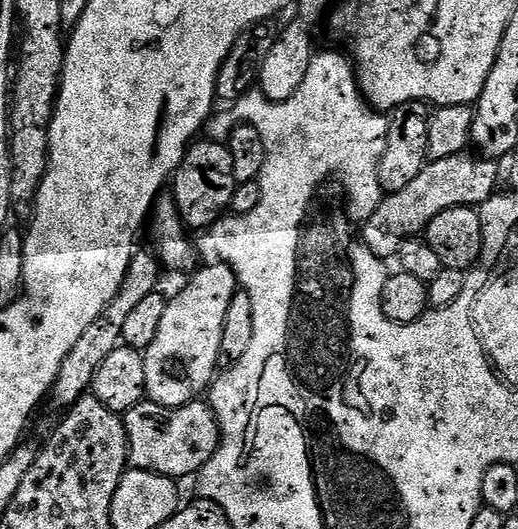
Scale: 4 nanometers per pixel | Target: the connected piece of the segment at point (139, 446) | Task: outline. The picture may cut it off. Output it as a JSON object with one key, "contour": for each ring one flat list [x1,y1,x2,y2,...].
{"contour":[[201,399,172,411,142,403,124,414,123,420,129,436,128,464,135,469,150,469,164,477,192,478,211,460,221,442,221,428,213,406]]}

